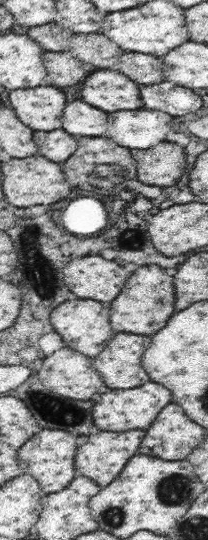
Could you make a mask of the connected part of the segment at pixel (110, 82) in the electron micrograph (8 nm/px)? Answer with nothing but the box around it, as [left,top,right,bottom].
[81,69,141,111]

